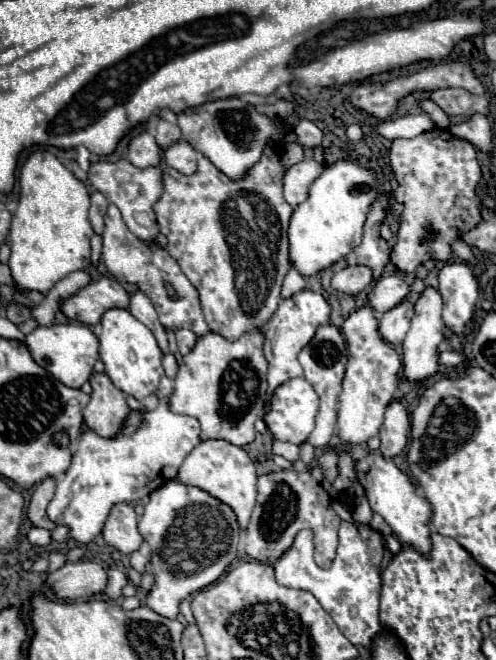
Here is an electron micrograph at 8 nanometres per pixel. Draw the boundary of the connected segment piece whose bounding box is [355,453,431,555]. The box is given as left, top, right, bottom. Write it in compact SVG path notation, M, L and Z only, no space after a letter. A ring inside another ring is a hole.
M369 453L367 459L357 461L355 471L357 471L357 481L365 489L371 509L387 521L387 525L393 529L399 541L403 545L413 547L421 555L429 555L431 551L431 529L429 529L431 505L425 497L419 497L415 493L415 487L409 481L409 477L401 469L397 469L393 461L387 461L377 453Z

